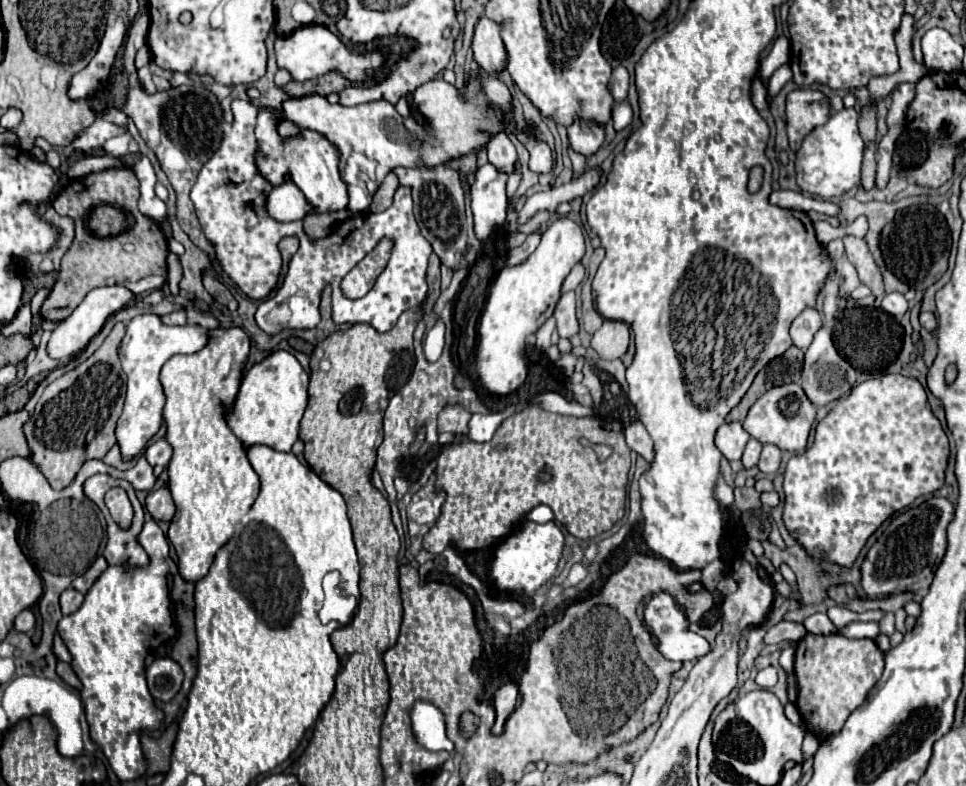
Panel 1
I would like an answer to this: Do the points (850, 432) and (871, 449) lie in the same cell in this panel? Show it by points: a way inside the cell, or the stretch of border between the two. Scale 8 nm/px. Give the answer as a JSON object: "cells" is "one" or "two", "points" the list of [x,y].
{"cells":"one","points":[[859,442]]}

